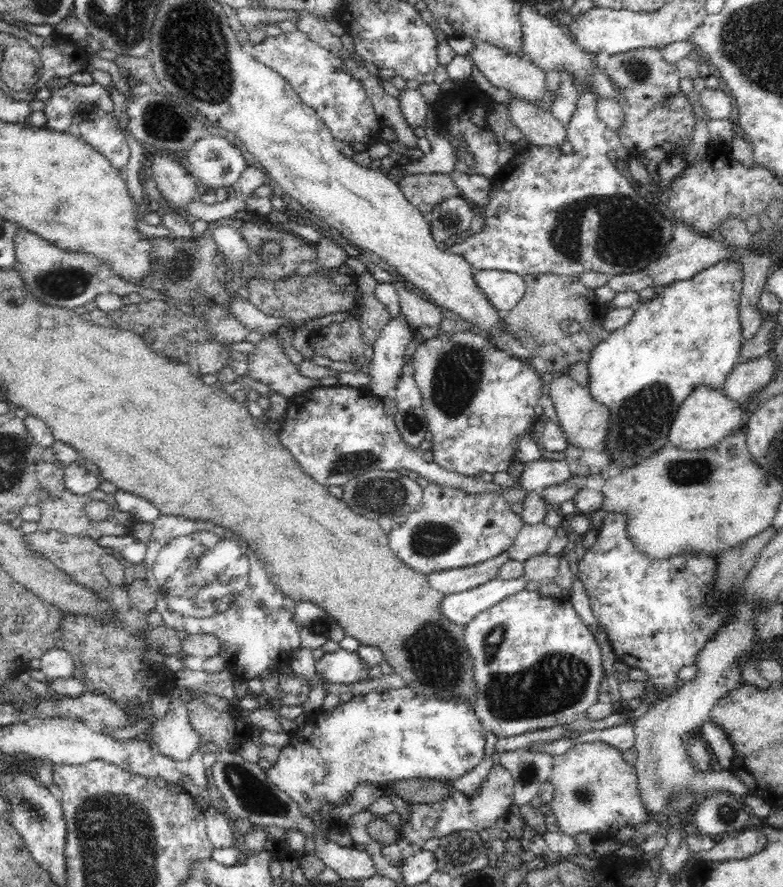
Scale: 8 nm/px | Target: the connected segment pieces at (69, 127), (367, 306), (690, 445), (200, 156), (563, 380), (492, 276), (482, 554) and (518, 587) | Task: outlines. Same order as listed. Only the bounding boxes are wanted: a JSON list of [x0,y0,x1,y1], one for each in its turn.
[[44,82,130,173],[357,276,390,346],[669,387,746,450],[180,134,248,190],[550,374,609,453],[472,267,526,313],[388,483,523,575],[441,576,526,626]]

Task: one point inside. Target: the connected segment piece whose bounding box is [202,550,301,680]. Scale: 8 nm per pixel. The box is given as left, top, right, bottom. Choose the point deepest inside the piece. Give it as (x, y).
(258, 633)

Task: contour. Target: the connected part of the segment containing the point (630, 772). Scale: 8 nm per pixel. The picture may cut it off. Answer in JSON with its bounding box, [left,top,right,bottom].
[549,742,650,838]

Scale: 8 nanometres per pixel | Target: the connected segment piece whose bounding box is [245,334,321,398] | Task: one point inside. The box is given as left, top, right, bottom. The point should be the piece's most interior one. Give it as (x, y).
(270, 365)

